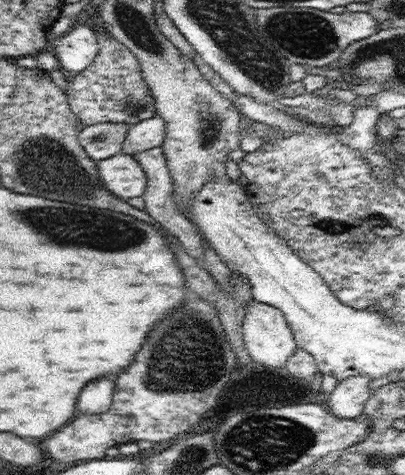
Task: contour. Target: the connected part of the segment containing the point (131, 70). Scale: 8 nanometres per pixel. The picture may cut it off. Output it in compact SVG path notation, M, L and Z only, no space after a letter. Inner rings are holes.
M96 31L96 37L98 56L90 66L71 78L66 89L71 111L80 119L81 124L95 125L109 121L133 125L157 115L155 101L143 79L135 55L111 34Z

